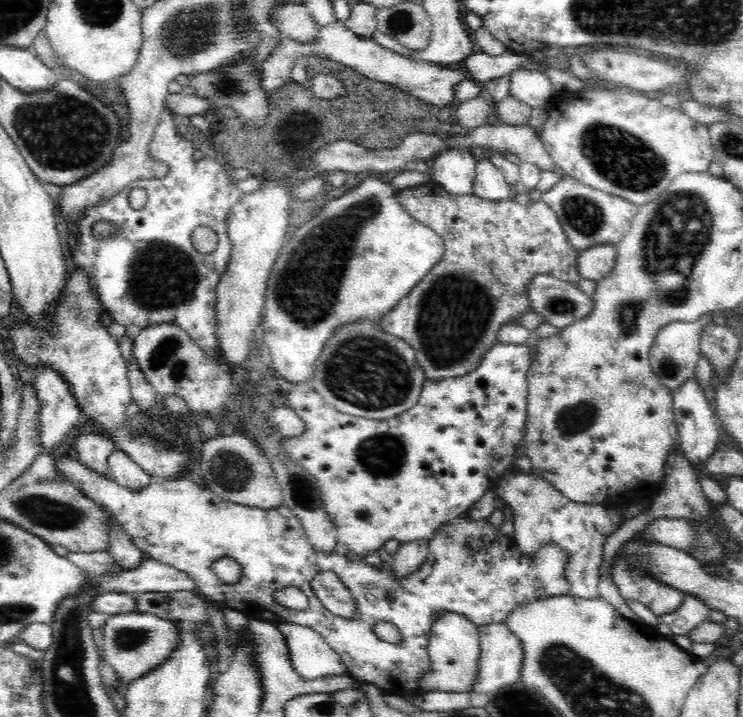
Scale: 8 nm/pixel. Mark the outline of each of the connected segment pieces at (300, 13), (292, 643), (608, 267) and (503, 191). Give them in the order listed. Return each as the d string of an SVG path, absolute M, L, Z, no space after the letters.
M286 2L280 6L274 6L268 11L268 19L277 27L283 38L294 39L295 41L306 43L314 42L318 38L320 25L314 21L310 11L303 3L295 4Z
M284 622L278 623L278 629L280 629L281 635L284 636L286 647L290 651L290 661L292 661L293 669L304 680L311 681L336 675L353 677L353 674L349 674L348 672L348 666L344 665L344 662L340 660L340 656L338 656L336 651L329 646L325 638L316 630L308 626Z
M602 244L579 252L578 272L583 279L593 281L607 278L616 264L618 250L612 244Z
M487 160L476 162L474 195L486 200L502 200L513 197L513 187L505 177Z

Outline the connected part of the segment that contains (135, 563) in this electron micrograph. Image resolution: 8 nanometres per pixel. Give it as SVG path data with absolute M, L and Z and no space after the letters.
M97 504L102 511L108 515L108 523L110 523L110 541L107 550L115 558L115 562L126 570L134 570L140 566L142 562L142 552L134 546L132 539L126 534L126 531L120 526L120 523L113 518L111 512L107 508L103 508L101 504Z

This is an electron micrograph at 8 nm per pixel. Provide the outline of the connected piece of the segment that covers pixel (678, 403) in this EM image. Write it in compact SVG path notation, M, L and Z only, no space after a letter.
M692 376L673 394L673 416L676 426L679 428L679 444L681 444L684 456L700 476L710 471L710 465L714 461L720 436L718 432L720 424L716 423L714 406L706 400L705 390L703 390L696 381L696 377Z

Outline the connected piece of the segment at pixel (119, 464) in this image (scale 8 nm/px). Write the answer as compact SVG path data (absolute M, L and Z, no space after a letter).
M112 451L107 461L109 476L120 486L130 489L130 491L139 491L155 481L125 451Z

